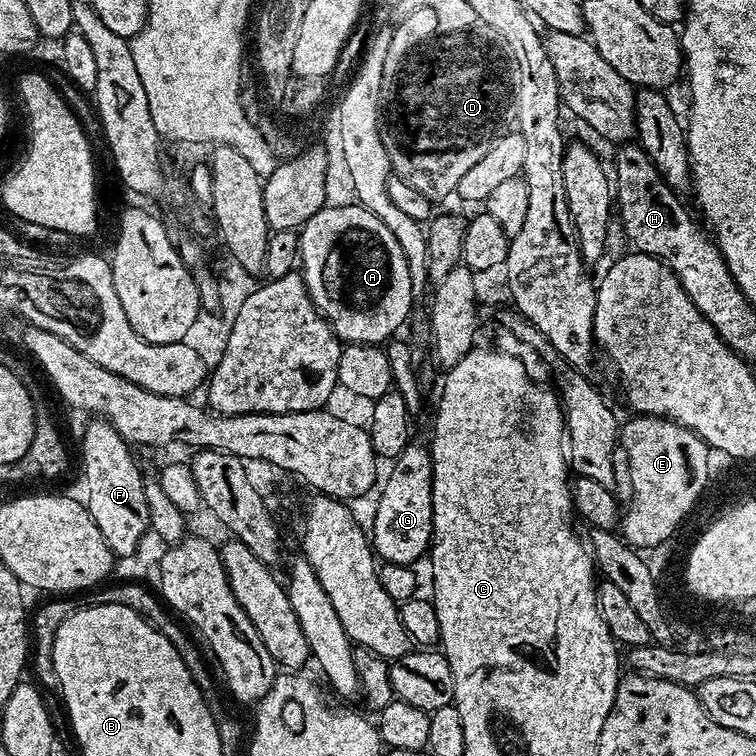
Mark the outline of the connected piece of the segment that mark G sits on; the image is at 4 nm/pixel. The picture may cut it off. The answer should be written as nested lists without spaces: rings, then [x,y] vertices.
[[[409,441],[402,454],[393,459],[393,464],[384,486],[379,489],[378,514],[374,514],[374,522],[370,529],[370,543],[375,555],[381,561],[415,565],[420,555],[429,551],[432,542],[432,456],[431,449],[424,443]]]

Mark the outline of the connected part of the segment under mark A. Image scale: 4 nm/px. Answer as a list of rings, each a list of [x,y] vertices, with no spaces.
[[[351,202],[352,204],[340,204],[337,208],[325,206],[320,211],[315,212],[307,222],[299,229],[298,232],[298,271],[304,277],[306,290],[312,299],[317,310],[328,320],[328,324],[333,331],[339,336],[341,341],[349,344],[374,344],[383,345],[385,342],[393,339],[397,335],[396,332],[404,324],[404,319],[408,316],[408,311],[412,308],[414,297],[411,292],[410,273],[407,269],[406,256],[402,252],[402,247],[398,244],[394,234],[390,232],[374,214],[370,214],[370,210],[366,210],[359,202]]]

